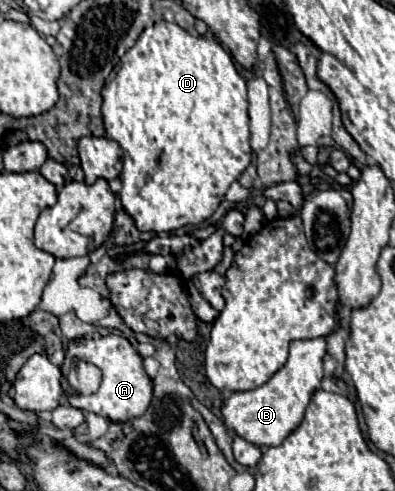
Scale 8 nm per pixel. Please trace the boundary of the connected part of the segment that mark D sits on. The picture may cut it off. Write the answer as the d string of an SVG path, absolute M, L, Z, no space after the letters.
M158 22L158 24L150 26L150 28L146 28L138 36L136 44L120 58L120 62L116 66L116 74L110 78L110 82L104 84L102 98L104 98L102 114L104 114L106 136L110 140L116 140L122 146L122 150L124 150L124 156L122 156L124 170L120 172L120 180L122 180L120 202L122 202L124 210L134 218L136 228L142 230L142 232L170 232L170 230L178 230L182 226L198 226L198 224L202 224L206 218L210 218L214 214L214 210L222 202L222 198L224 198L226 190L230 188L230 184L234 180L238 180L238 176L250 164L252 150L250 150L246 80L236 70L236 64L234 64L232 56L212 36L192 36L190 32L186 32L184 28L180 28L178 24L172 24L172 22Z

